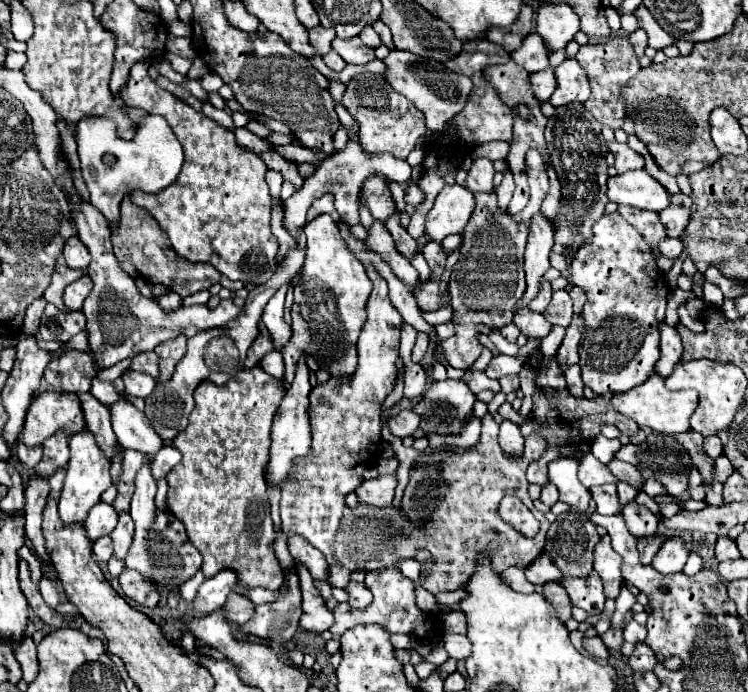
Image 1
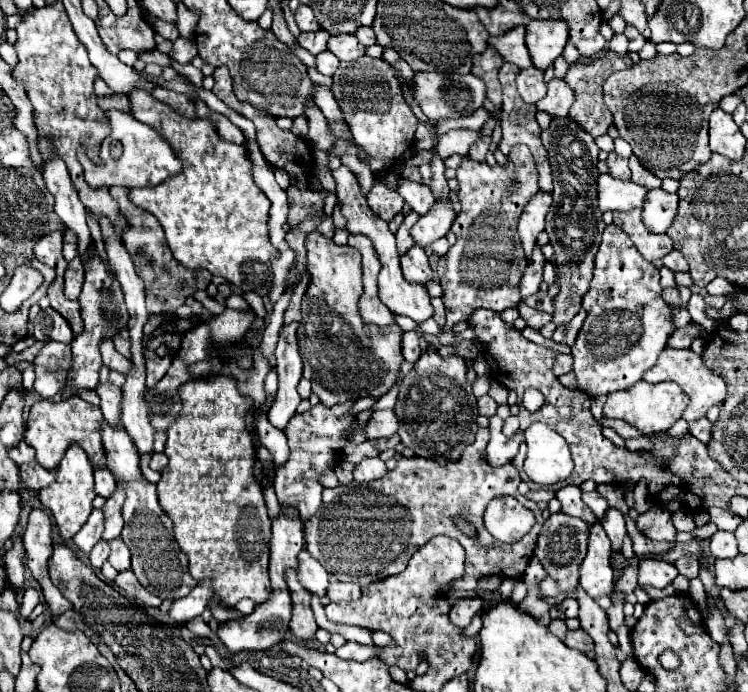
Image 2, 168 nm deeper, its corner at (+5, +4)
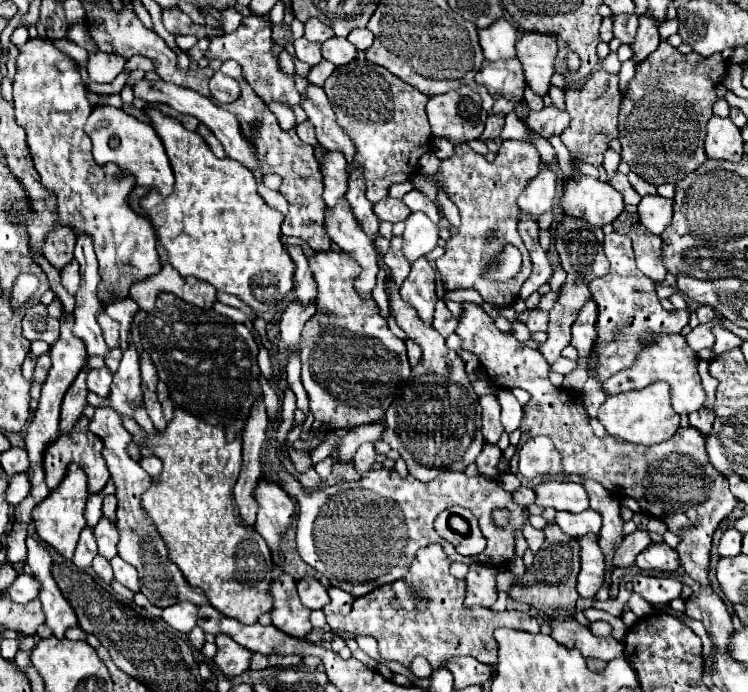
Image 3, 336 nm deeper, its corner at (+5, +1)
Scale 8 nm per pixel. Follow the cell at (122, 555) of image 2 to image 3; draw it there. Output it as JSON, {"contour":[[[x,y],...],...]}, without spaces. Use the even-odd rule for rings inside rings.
{"contour":[[[113,557],[111,559],[111,565],[113,565],[115,579],[121,585],[125,585],[131,593],[139,593],[139,579],[137,579],[137,573],[135,573],[133,565],[127,565],[121,557]]]}

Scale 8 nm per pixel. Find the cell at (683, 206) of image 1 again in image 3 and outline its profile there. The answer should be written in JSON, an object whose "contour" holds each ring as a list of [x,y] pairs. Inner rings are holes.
{"contour":[[[647,195],[639,203],[639,221],[655,235],[671,223],[671,199],[659,195]]]}

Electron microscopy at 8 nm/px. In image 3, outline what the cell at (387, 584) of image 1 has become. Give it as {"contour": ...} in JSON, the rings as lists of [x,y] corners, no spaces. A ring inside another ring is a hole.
{"contour":[[[427,545],[417,551],[415,561],[403,579],[357,597],[347,617],[329,615],[327,623],[331,629],[373,637],[379,643],[379,653],[383,659],[399,661],[409,667],[415,655],[423,655],[433,669],[443,667],[445,659],[461,655],[471,655],[481,663],[495,663],[497,641],[493,631],[499,627],[539,633],[539,623],[529,613],[495,613],[477,605],[467,607],[463,603],[463,581],[449,573],[449,565],[451,561],[439,545]]]}

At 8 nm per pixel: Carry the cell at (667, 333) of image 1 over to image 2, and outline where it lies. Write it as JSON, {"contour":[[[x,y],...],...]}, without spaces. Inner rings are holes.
{"contour":[[[689,324],[685,328],[675,330],[669,340],[667,340],[667,348],[689,348],[691,340],[699,336],[699,326],[697,324]]]}

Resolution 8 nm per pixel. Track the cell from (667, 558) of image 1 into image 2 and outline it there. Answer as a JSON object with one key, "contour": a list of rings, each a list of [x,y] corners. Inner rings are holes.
{"contour":[[[643,558],[639,562],[639,584],[651,584],[657,588],[667,586],[675,580],[677,568],[661,558]]]}

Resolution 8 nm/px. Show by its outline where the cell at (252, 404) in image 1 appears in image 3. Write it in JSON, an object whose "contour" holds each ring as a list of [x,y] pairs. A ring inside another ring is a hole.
{"contour":[[[174,407],[174,418],[161,433],[153,429],[153,424],[144,408],[138,409],[133,419],[147,431],[149,435],[147,447],[151,449],[151,453],[163,461],[161,475],[155,477],[151,481],[151,487],[141,495],[141,507],[145,515],[155,523],[163,541],[167,543],[169,559],[181,569],[181,573],[185,575],[191,587],[203,589],[209,603],[215,605],[217,611],[245,625],[257,623],[259,615],[271,611],[269,585],[275,577],[273,571],[275,563],[271,549],[267,547],[263,537],[259,537],[255,531],[243,529],[235,513],[233,485],[241,469],[241,441],[235,439],[233,443],[227,443],[223,429],[207,425],[197,417],[191,417],[188,411],[179,407]]]}

